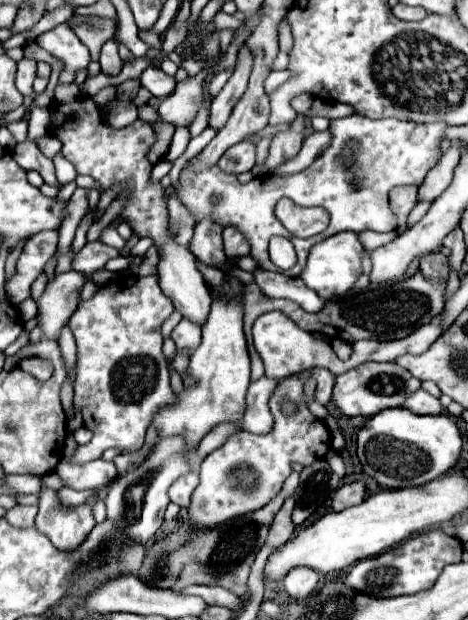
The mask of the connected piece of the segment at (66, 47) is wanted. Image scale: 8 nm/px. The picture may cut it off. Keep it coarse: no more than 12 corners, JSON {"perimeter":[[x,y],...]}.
{"perimeter":[[67,24],[37,36],[37,44],[65,62],[59,84],[73,84],[91,60]]}

